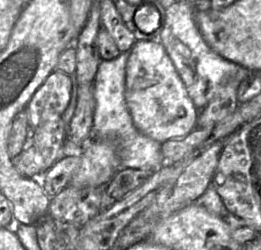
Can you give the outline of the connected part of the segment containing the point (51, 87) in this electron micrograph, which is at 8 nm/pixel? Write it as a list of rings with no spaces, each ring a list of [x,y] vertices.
[[[57,69],[48,75],[25,107],[31,130],[62,116],[70,101],[73,81],[73,75]]]

